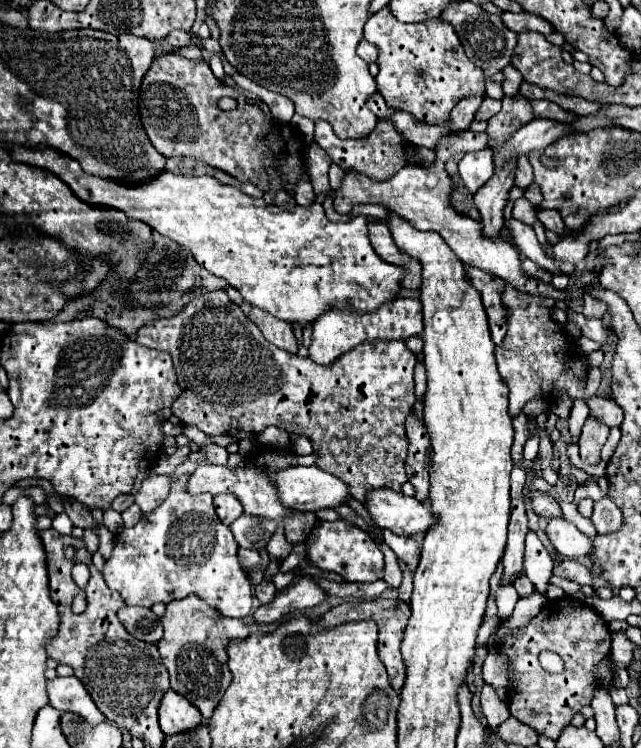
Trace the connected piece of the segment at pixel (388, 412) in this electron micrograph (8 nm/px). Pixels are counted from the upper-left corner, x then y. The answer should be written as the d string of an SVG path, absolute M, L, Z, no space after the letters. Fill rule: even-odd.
M220 289L194 297L182 313L176 313L170 319L158 319L140 327L136 341L144 347L168 351L172 355L182 393L170 409L182 423L196 425L208 435L232 435L238 439L256 439L268 425L306 435L312 439L314 451L318 451L318 467L346 481L352 497L360 503L366 503L366 495L372 489L386 487L400 491L408 481L404 471L408 455L404 419L416 401L416 355L406 349L404 341L366 341L342 353L334 363L318 365L310 357L300 357L268 343L260 329Z

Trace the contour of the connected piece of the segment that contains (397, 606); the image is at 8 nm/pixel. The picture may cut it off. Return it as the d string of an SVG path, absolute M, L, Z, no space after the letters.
M378 597L378 599L344 601L344 603L332 607L328 613L324 613L320 617L320 623L322 623L322 627L334 627L338 623L346 623L346 621L354 621L354 619L374 619L378 623L378 629L380 629L380 637L378 637L378 653L380 653L380 659L382 659L382 663L388 669L388 677L390 679L398 677L398 681L390 681L390 685L394 685L394 689L400 691L402 685L404 685L404 679L406 679L406 665L404 665L402 655L400 655L400 641L402 641L402 633L406 629L408 617L410 617L408 603L404 603L400 599L384 599L384 597Z

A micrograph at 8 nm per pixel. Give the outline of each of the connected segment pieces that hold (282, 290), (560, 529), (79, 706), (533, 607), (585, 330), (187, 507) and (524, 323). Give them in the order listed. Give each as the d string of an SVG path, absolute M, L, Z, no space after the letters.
M6 143L12 159L18 163L34 165L58 175L72 191L88 205L100 207L114 207L124 211L130 219L144 221L160 235L176 241L184 249L188 249L194 259L206 267L212 275L226 279L236 291L242 293L242 299L254 307L268 311L270 315L290 321L290 323L312 323L318 313L324 313L330 305L354 305L358 311L378 309L378 305L394 299L400 281L406 275L402 267L392 267L390 263L382 261L370 245L368 239L368 217L358 215L346 223L332 223L328 221L322 202L326 194L319 195L310 207L292 207L284 209L278 205L268 205L264 199L254 199L242 193L238 187L224 185L210 175L194 177L194 175L178 175L168 169L162 169L156 177L140 181L136 185L118 183L112 179L96 177L82 171L82 165L60 153L56 149L50 151L48 145L38 145L34 149L26 149L24 145Z
M552 517L548 521L546 535L552 541L552 545L556 547L556 551L570 559L588 555L592 549L592 541L584 533L580 533L570 521L566 521L562 517Z
M74 675L48 681L48 695L50 705L60 711L74 711L92 725L100 725L102 721L106 721L106 717L102 717L102 711L94 705L92 697L86 693L84 685Z
M534 591L530 597L524 597L516 603L516 609L512 613L512 617L502 625L502 629L506 631L512 631L512 629L518 629L518 627L524 627L544 605L544 597Z
M568 309L568 319L570 319L570 321L576 321L576 325L580 327L580 331L582 331L584 337L596 341L598 345L604 345L604 343L606 343L608 329L602 325L602 319L584 317L582 313L574 313L572 309Z
M182 475L172 479L172 489L162 505L154 511L144 513L142 519L134 527L124 527L116 537L114 551L110 559L106 559L102 575L110 589L118 591L126 605L152 607L154 603L168 603L172 599L182 599L190 593L198 593L208 605L216 607L226 617L246 617L252 609L252 583L248 575L238 565L238 545L230 533L230 529L218 519L212 497L208 493L188 493L186 483L190 475Z
M506 285L502 293L502 303L508 311L508 333L502 345L496 347L496 363L504 383L510 389L510 417L520 415L522 407L532 399L544 399L546 403L554 403L560 395L568 395L572 401L582 399L590 409L590 417L594 417L596 421L608 427L620 427L622 409L616 405L614 399L602 395L584 395L586 377L580 379L572 369L572 365L582 355L572 345L564 327L550 317L550 307L544 307L542 297L522 293L516 287Z

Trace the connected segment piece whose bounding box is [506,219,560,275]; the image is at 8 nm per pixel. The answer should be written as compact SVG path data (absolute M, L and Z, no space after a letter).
M508 219L506 223L508 223L508 233L510 233L510 237L512 237L512 243L516 245L516 249L518 249L524 257L528 257L528 259L534 261L540 269L544 269L544 271L548 271L548 273L552 273L552 275L558 275L558 273L560 273L558 265L542 251L540 243L538 243L538 239L536 239L536 233L534 233L534 229L532 229L530 225L526 225L526 223L522 223L522 221L516 221L516 219Z

